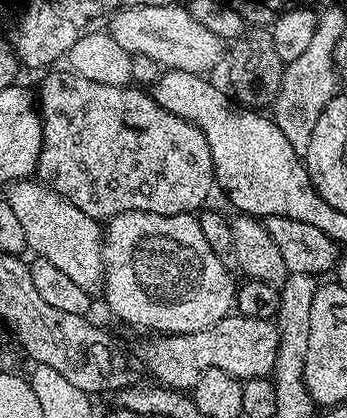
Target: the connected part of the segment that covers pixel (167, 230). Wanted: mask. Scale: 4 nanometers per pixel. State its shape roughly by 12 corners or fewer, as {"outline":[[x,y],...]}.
{"outline":[[196,215],[107,221],[103,297],[153,334],[215,326],[234,277]]}

